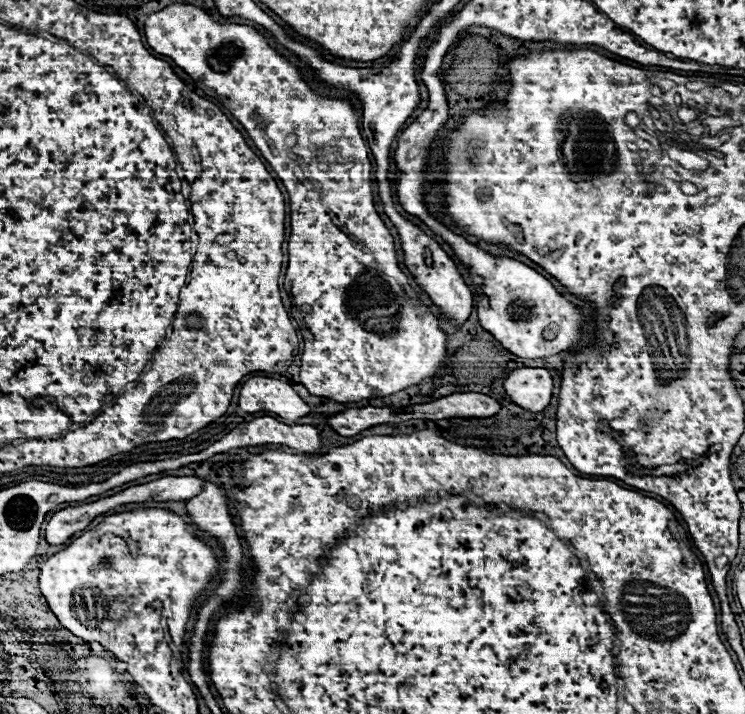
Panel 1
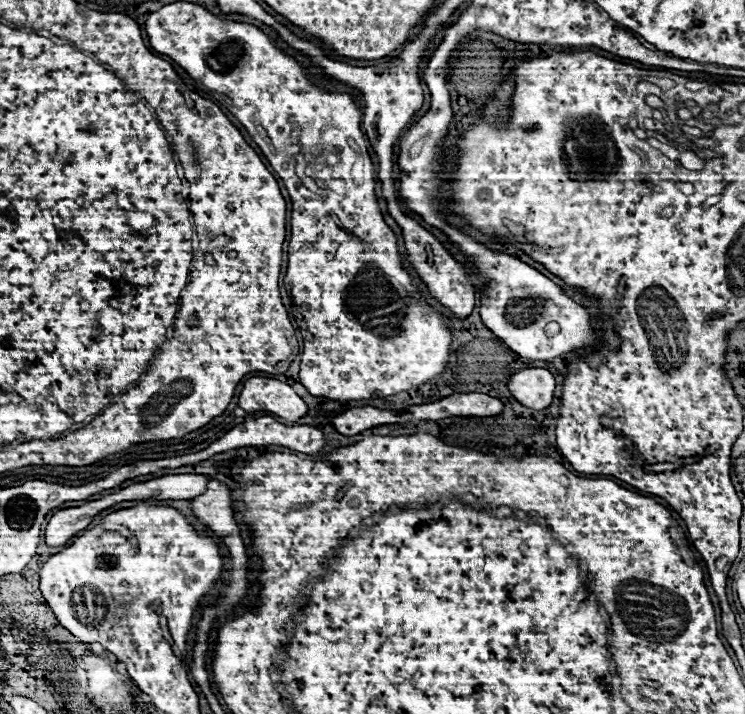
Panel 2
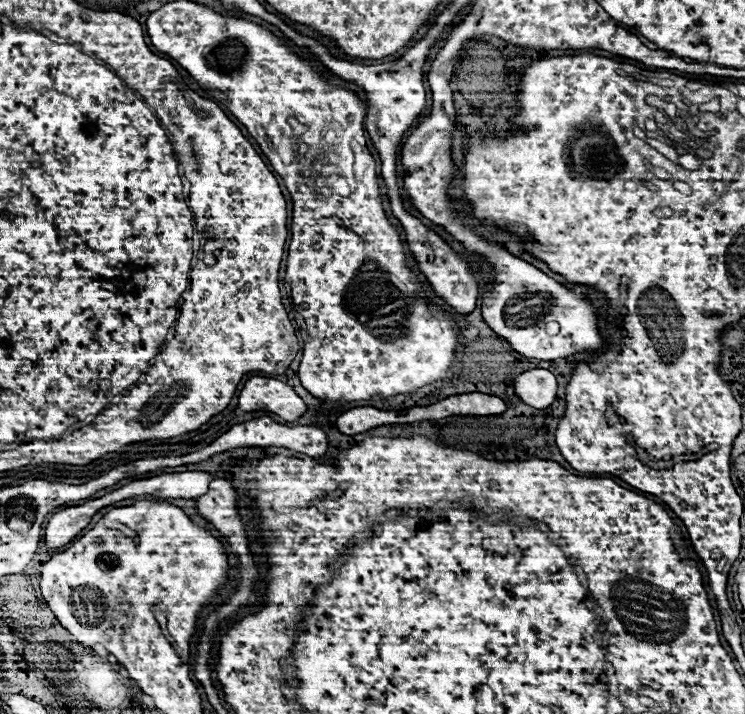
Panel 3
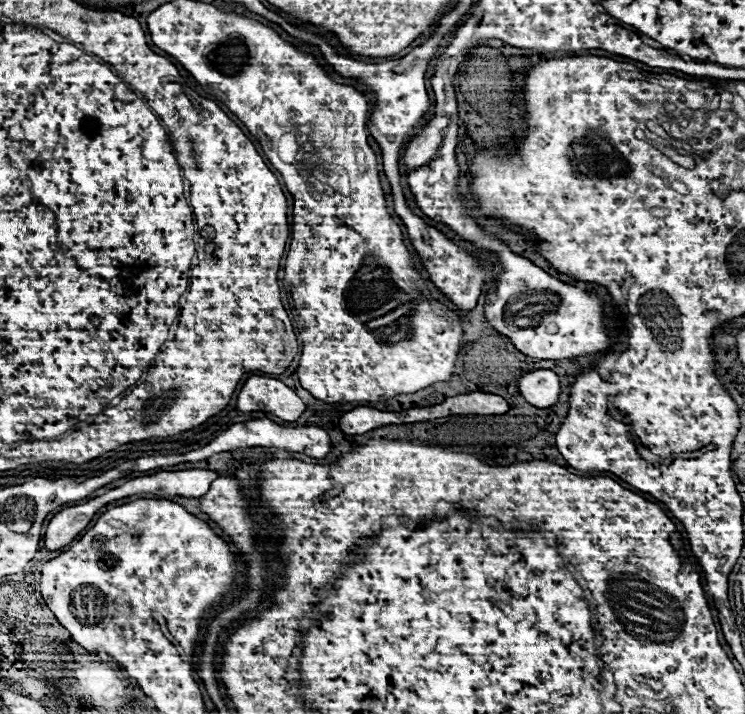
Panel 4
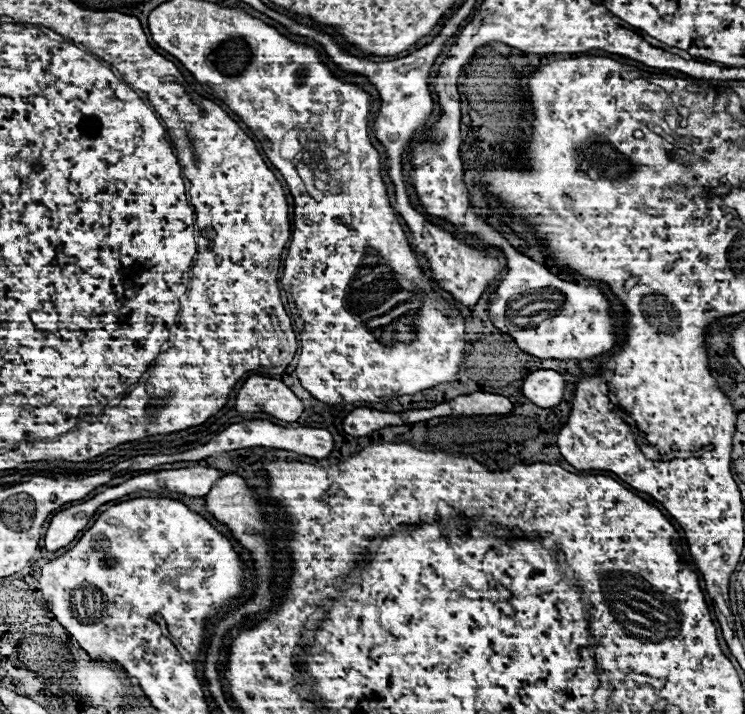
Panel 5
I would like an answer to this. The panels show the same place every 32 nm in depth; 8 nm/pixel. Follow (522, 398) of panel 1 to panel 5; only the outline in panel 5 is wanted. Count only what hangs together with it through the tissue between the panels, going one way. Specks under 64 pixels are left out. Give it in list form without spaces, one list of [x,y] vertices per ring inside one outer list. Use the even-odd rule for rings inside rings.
[[[536,370],[524,378],[522,392],[540,408],[554,408],[564,400],[566,382],[556,370]]]

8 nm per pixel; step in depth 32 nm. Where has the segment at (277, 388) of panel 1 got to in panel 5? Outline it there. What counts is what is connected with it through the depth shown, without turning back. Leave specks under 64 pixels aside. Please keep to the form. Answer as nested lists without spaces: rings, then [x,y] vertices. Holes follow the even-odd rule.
[[[250,376],[236,392],[236,410],[266,412],[284,422],[296,422],[304,410],[300,398],[280,380]]]

